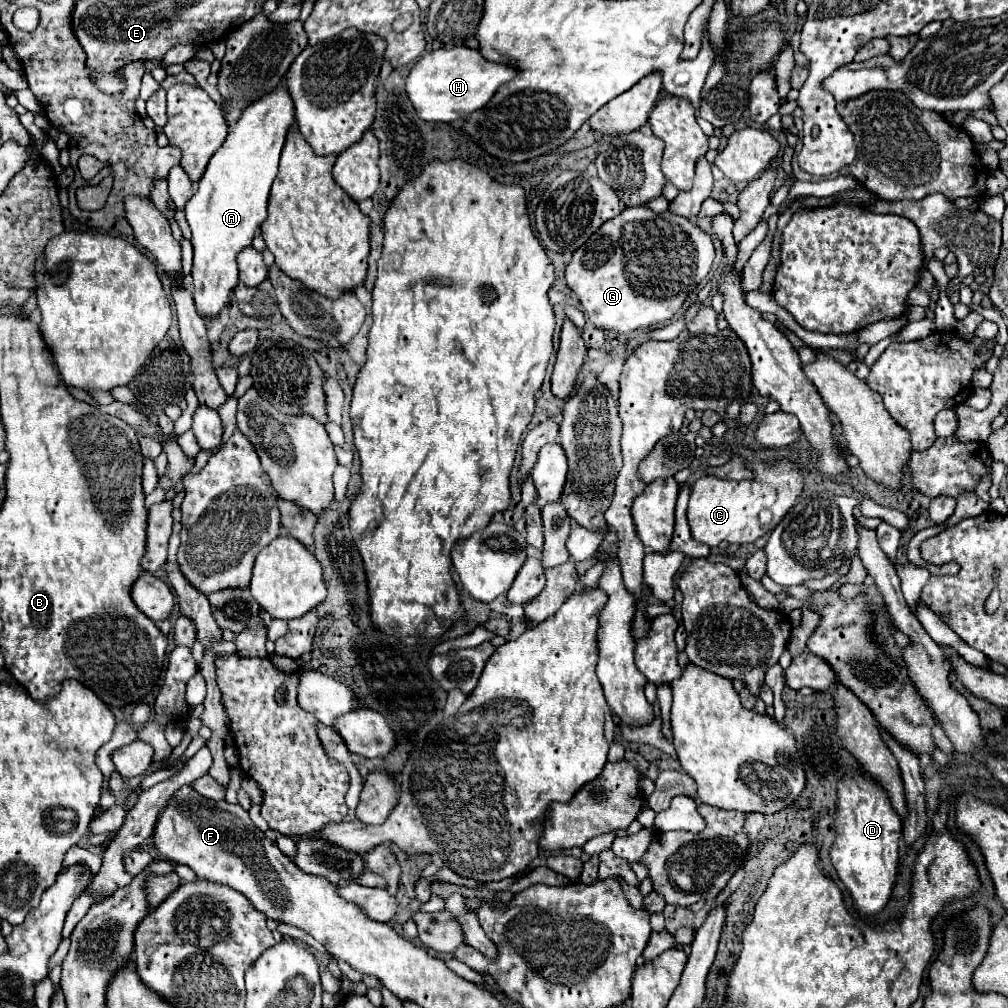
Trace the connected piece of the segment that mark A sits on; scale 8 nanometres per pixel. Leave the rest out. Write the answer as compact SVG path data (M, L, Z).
M281 82L277 90L245 108L243 116L229 130L223 146L213 154L205 174L197 184L197 192L185 206L187 224L191 226L193 256L193 298L199 316L211 320L229 304L229 296L237 286L237 254L251 246L257 228L267 218L267 198L277 176L277 164L285 136L295 124L295 108L291 96Z

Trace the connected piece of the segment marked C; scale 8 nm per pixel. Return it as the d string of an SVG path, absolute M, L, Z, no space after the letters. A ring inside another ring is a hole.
M781 460L775 464L751 462L755 470L755 480L727 480L715 476L703 476L691 486L691 498L687 508L687 520L691 536L707 544L709 548L721 542L729 544L753 544L761 536L769 534L781 518L789 512L803 490L803 478L795 464Z

